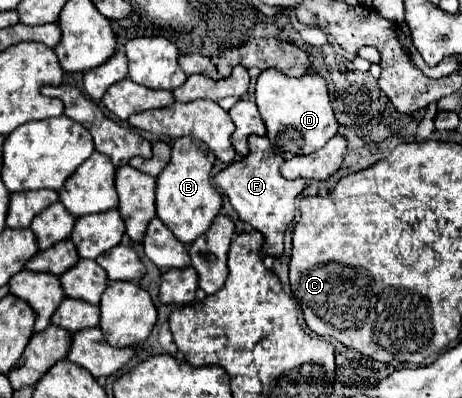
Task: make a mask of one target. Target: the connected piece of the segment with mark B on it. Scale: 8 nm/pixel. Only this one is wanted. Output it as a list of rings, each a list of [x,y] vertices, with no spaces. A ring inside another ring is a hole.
[[[183,136],[173,142],[173,154],[167,168],[157,176],[157,216],[183,242],[195,242],[209,230],[211,222],[221,210],[221,194],[211,184],[211,168],[215,154],[197,138]]]

